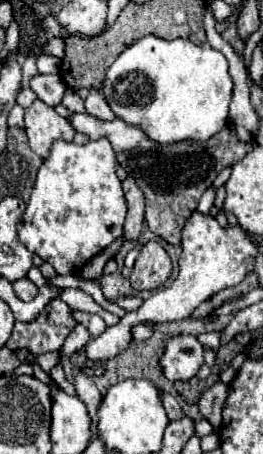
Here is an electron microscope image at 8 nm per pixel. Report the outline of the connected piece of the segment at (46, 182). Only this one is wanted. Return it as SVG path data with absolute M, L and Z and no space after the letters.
M105 138L89 140L83 146L75 142L57 140L53 142L49 156L43 160L27 208L17 224L17 234L19 240L33 254L39 254L45 262L49 262L57 270L57 274L77 274L93 256L97 256L123 236L127 204L121 190L121 180L115 174L115 166L115 152Z

